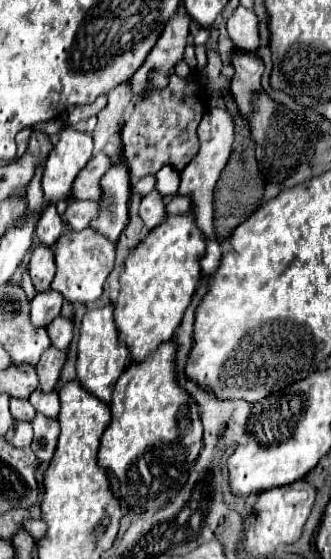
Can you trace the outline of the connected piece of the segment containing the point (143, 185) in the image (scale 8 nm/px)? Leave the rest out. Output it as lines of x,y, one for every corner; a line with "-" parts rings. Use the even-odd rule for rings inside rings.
147,175
147,177
143,177
143,179
139,179
137,183
135,183
135,189
141,193
141,195
147,195
147,193
151,193
153,189
155,189
155,175

